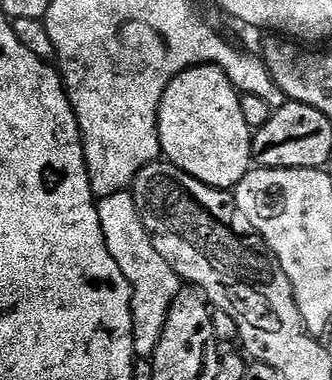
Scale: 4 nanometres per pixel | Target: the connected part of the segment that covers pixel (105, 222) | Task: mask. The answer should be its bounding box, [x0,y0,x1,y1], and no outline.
[98,190,184,359]

